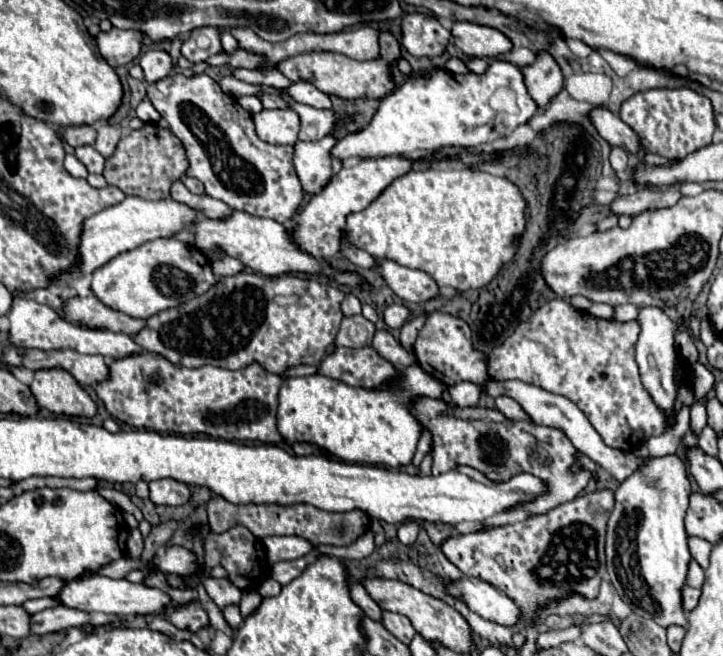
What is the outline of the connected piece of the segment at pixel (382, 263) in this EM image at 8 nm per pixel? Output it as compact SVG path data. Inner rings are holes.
M379 260L375 270L385 278L389 288L407 302L423 304L439 296L437 282L421 270L411 270L393 260Z

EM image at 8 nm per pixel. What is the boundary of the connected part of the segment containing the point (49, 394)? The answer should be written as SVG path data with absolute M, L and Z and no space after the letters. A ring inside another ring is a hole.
M63 368L37 370L29 388L37 404L57 416L91 418L97 412L97 406L91 396Z

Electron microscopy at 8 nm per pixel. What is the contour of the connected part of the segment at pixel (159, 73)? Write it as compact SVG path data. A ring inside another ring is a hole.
M149 50L141 56L139 60L143 72L145 72L145 82L157 82L165 76L169 76L173 62L171 56L165 50Z

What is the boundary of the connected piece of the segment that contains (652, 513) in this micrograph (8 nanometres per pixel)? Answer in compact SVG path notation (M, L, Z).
M667 454L659 458L647 456L643 458L643 464L615 490L615 506L607 524L607 572L611 576L615 592L635 614L651 618L663 628L671 624L687 628L689 624L681 610L681 588L685 584L687 566L691 560L683 526L689 494L691 482L687 478L687 466L683 458L679 458L677 454Z

